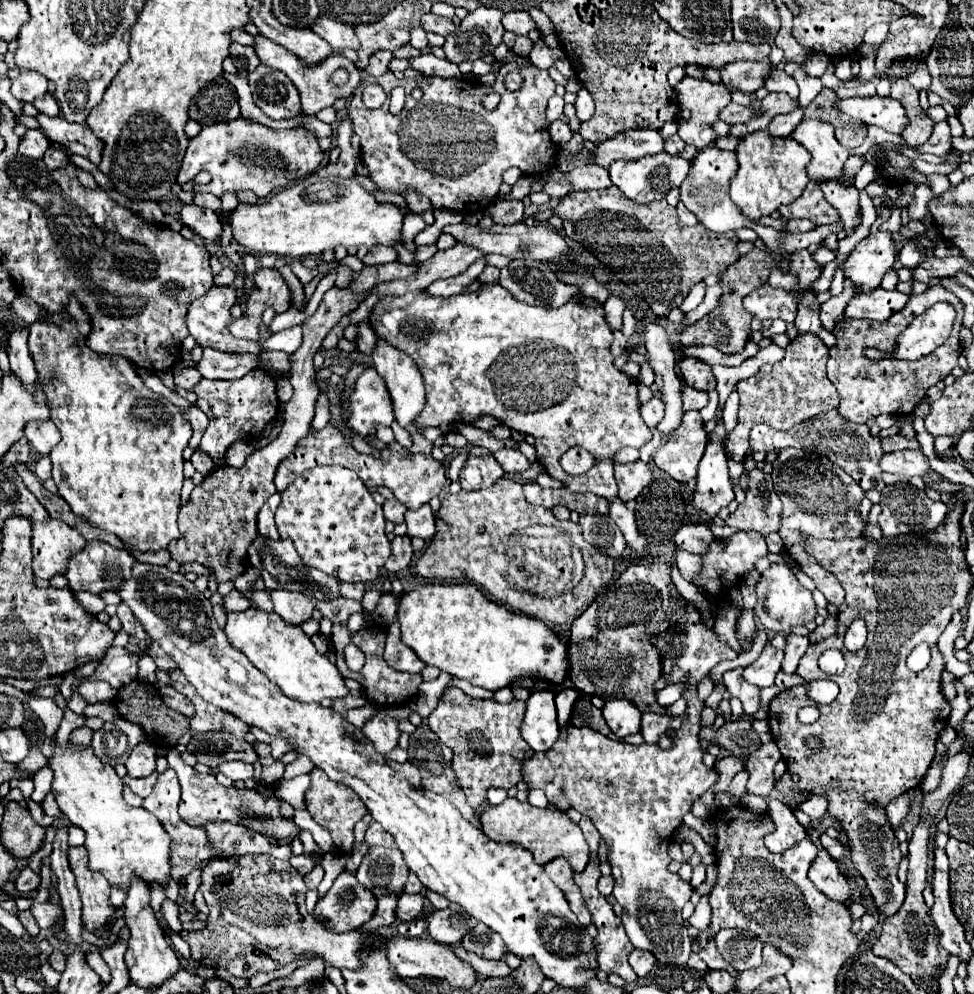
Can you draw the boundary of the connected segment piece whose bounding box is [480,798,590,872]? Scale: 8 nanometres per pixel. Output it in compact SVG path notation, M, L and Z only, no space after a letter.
M506 798L500 806L490 806L480 814L484 834L496 842L510 842L510 844L520 844L526 850L534 854L534 860L544 866L550 860L562 856L570 862L574 872L582 872L588 864L588 844L582 836L580 826L576 826L564 812L556 808L534 808L528 802L518 802L516 798Z

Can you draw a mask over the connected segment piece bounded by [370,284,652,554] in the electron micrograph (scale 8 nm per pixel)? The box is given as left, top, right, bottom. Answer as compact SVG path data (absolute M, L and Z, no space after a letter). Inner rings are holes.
M482 284L476 292L468 292L468 294L458 294L458 296L450 296L450 298L434 298L434 296L428 296L426 292L410 292L410 294L404 294L404 296L396 296L396 298L382 298L376 302L372 314L370 314L370 324L372 328L376 330L378 336L382 336L388 344L392 344L394 348L406 352L408 356L414 358L414 362L418 364L422 376L424 376L424 384L426 384L426 406L424 410L420 412L420 416L416 416L416 424L418 426L432 426L432 428L440 428L442 424L452 424L452 422L464 422L464 424L474 424L478 418L482 416L494 416L498 418L504 426L512 428L512 430L518 430L522 434L532 434L536 440L534 440L534 448L536 448L536 456L538 456L538 462L546 468L546 472L556 478L556 480L562 480L568 484L568 490L572 492L592 492L596 496L602 496L608 500L608 508L610 508L610 518L616 522L616 526L622 530L626 542L630 544L632 550L636 550L638 554L644 554L646 552L646 538L638 532L636 528L636 517L634 512L628 510L625 503L618 498L618 486L616 486L616 480L614 480L614 462L610 460L616 452L620 452L622 448L626 446L632 446L632 448L640 448L644 446L646 442L652 440L652 432L650 428L644 424L642 416L640 416L640 400L638 400L638 390L636 390L636 382L626 376L624 372L616 370L614 368L614 358L610 354L610 344L612 344L612 330L604 318L604 308L598 300L594 298L588 298L584 294L576 294L568 304L560 306L558 310L556 308L544 308L544 306L530 306L530 304L524 304L520 300L516 300L506 288L502 288L500 284ZM572 446L582 446L586 448L594 458L596 458L596 464L594 468L590 468L586 474L582 476L570 476L562 470L560 466L560 456L572 448Z

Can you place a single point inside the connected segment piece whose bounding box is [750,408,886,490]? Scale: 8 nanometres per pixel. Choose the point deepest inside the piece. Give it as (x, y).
(851, 446)

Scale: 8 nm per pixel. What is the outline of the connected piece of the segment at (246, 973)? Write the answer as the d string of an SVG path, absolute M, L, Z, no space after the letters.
M246 854L242 858L228 858L228 860L212 860L202 870L202 886L200 886L204 900L210 908L208 926L200 932L186 932L182 930L180 936L190 944L192 958L198 960L202 966L208 968L224 968L238 978L252 978L258 972L274 972L284 964L294 962L300 956L322 956L326 964L336 968L350 968L356 970L360 966L360 950L364 948L364 936L356 930L344 934L332 934L320 920L308 914L304 898L306 886L302 876L290 866L290 862L278 860L270 854Z

